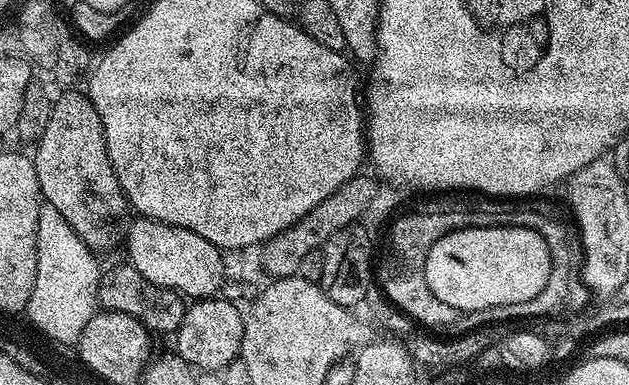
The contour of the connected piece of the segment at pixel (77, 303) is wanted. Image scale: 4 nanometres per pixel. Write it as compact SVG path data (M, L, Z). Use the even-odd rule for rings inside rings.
M44 202L37 217L37 277L26 311L57 341L74 340L87 317L97 313L101 266L95 259L98 259L96 252L73 233L73 225L53 205Z

